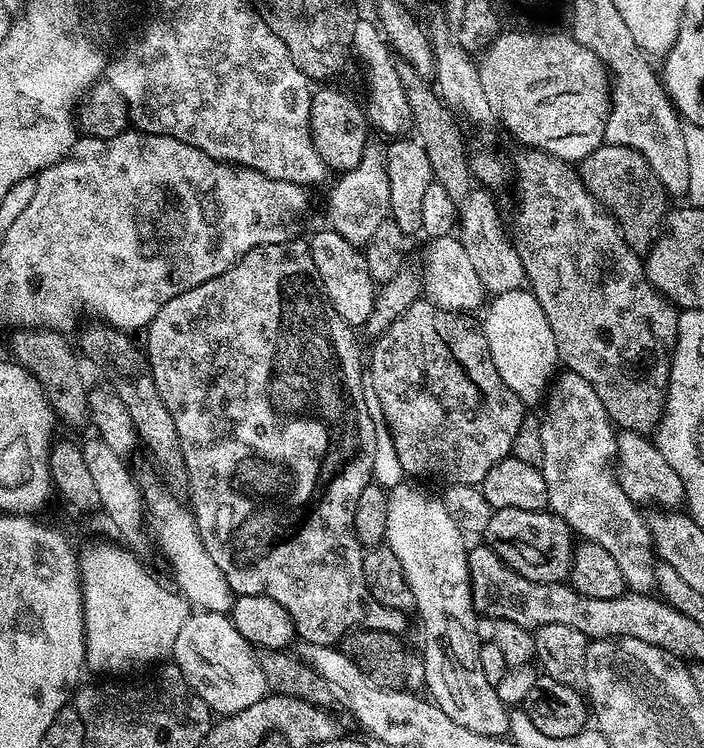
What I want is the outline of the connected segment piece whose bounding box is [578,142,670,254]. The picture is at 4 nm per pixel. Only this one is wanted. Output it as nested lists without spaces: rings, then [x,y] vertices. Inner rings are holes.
[[[605,142],[599,144],[585,160],[579,161],[578,171],[586,190],[590,190],[592,197],[615,216],[632,249],[641,254],[647,253],[670,211],[669,194],[650,162],[646,162],[644,155],[630,146]]]

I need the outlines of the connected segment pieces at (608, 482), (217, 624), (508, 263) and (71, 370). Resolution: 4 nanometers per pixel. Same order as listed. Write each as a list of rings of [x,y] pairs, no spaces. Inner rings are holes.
[[[564,370],[551,383],[544,402],[546,406],[541,415],[543,464],[540,469],[546,481],[549,509],[567,522],[575,535],[609,551],[614,562],[621,568],[625,587],[629,591],[644,595],[651,593],[655,589],[656,565],[652,532],[645,515],[641,515],[637,503],[626,496],[615,475],[617,431],[606,414],[602,400],[598,398],[590,382],[581,375]]]
[[[193,611],[182,630],[178,630],[178,642],[174,642],[171,659],[182,670],[188,685],[213,713],[232,716],[269,695],[257,649],[238,634],[231,615],[223,612]]]
[[[472,188],[467,198],[459,205],[458,220],[464,224],[482,224],[486,228],[480,230],[482,238],[480,240],[466,240],[461,243],[468,258],[472,273],[480,278],[487,293],[497,295],[504,291],[521,289],[526,277],[522,266],[520,255],[515,250],[515,245],[509,238],[506,226],[504,228],[500,218],[500,212],[491,194],[484,188]]]
[[[16,330],[12,336],[12,352],[17,364],[21,364],[34,378],[38,378],[44,388],[48,402],[53,412],[64,423],[72,424],[78,428],[89,423],[88,386],[80,374],[80,368],[76,365],[78,352],[68,345],[68,340],[63,336],[63,331],[57,330]]]

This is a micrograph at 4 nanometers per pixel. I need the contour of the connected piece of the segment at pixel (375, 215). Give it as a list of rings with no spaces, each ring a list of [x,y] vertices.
[[[370,146],[356,168],[347,169],[333,188],[328,200],[328,220],[335,235],[346,238],[356,247],[363,247],[390,214],[390,182],[385,170],[385,151]]]

